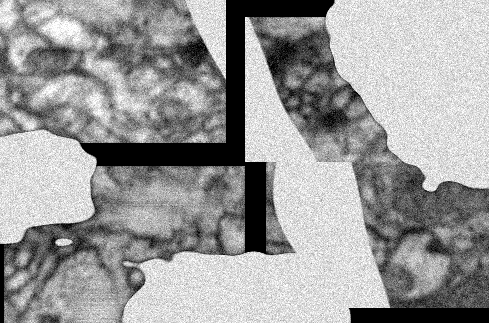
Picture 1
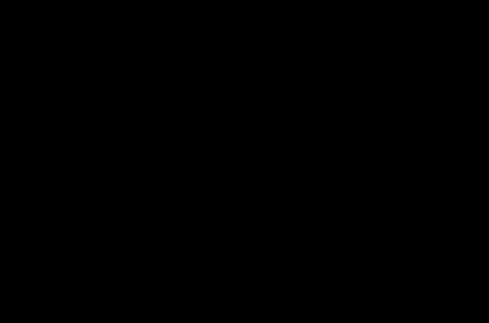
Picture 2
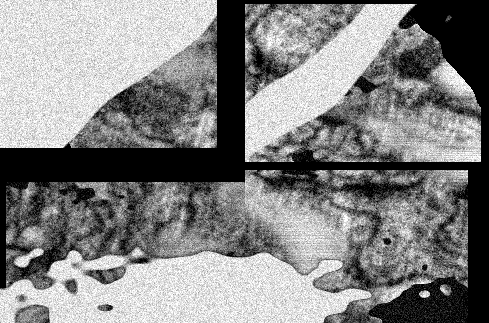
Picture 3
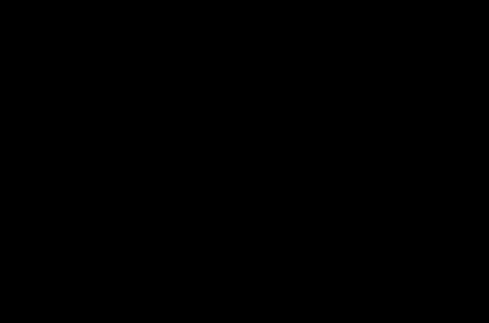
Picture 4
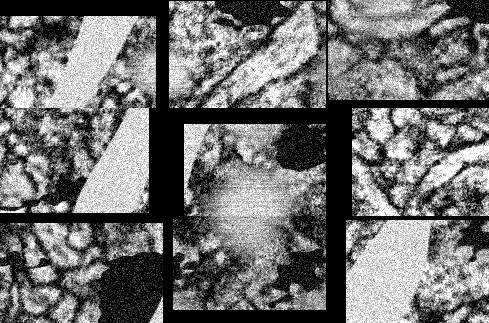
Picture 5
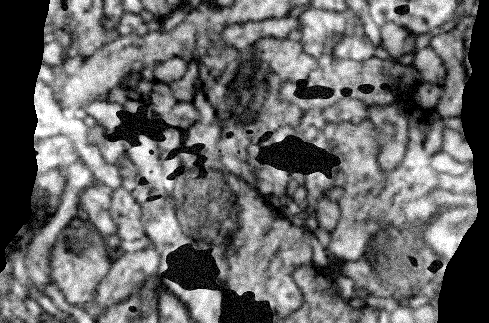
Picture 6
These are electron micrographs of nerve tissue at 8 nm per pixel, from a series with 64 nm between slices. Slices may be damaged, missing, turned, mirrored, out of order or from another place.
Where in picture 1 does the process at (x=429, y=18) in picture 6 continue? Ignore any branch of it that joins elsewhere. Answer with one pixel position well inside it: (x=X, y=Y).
(x=66, y=33)

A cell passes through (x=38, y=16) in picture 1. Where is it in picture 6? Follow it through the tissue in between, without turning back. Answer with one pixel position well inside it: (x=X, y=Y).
(x=396, y=40)

